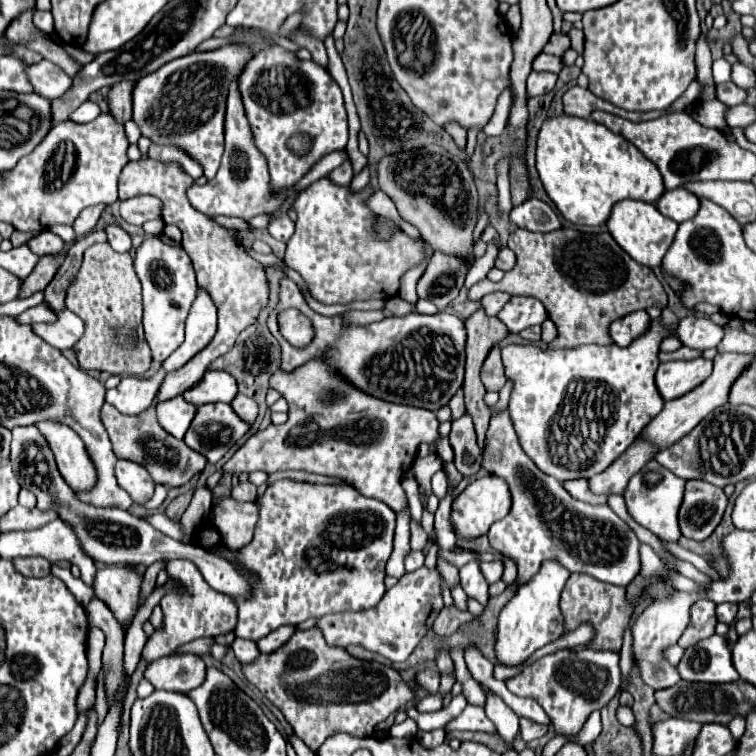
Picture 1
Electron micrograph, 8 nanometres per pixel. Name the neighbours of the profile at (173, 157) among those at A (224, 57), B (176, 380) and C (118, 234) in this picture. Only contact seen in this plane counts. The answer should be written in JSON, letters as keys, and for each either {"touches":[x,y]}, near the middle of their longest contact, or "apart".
{"A":{"touches":[181,150]},"B":{"touches":[170,164]},"C":"apart"}

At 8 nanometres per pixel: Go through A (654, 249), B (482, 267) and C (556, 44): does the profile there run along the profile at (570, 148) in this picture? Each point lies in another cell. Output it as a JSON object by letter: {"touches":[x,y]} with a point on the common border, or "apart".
{"A":{"touches":[625,199]},"B":"apart","C":"apart"}

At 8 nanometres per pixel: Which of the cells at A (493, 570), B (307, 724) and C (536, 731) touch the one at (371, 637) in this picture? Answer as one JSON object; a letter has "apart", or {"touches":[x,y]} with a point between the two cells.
{"A":"apart","B":{"touches":[326,641]},"C":"apart"}

